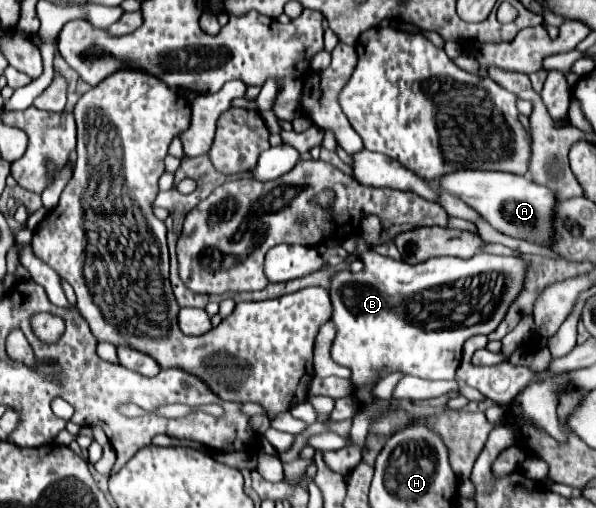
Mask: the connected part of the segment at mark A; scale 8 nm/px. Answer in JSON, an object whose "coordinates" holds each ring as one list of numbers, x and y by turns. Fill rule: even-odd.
{"coordinates":[[456,170,436,178,436,182,440,188,466,202,488,224,492,224,496,230,508,236,538,244,550,244,554,238,552,220,550,220,554,206,554,192,548,190,546,186,538,186,528,176,490,172,490,170]]}

